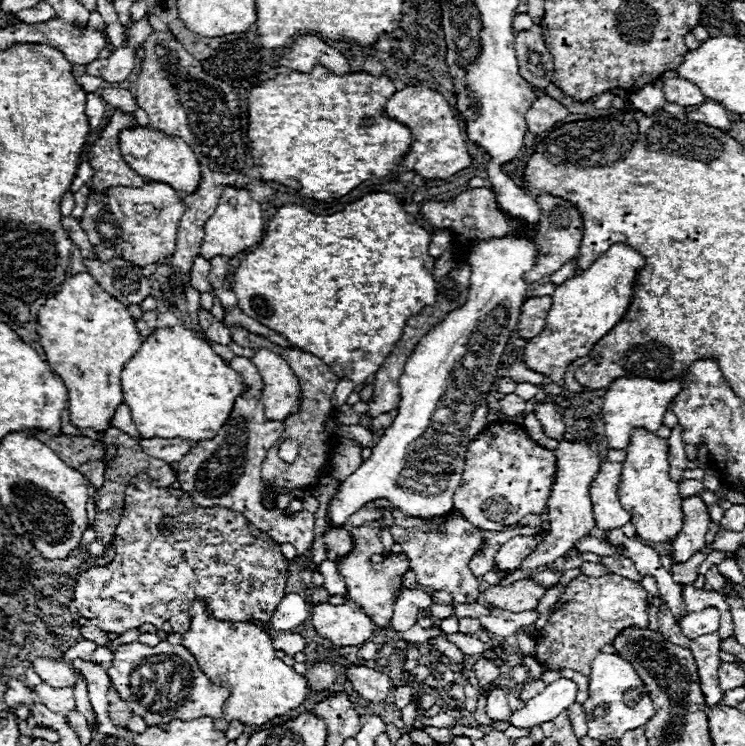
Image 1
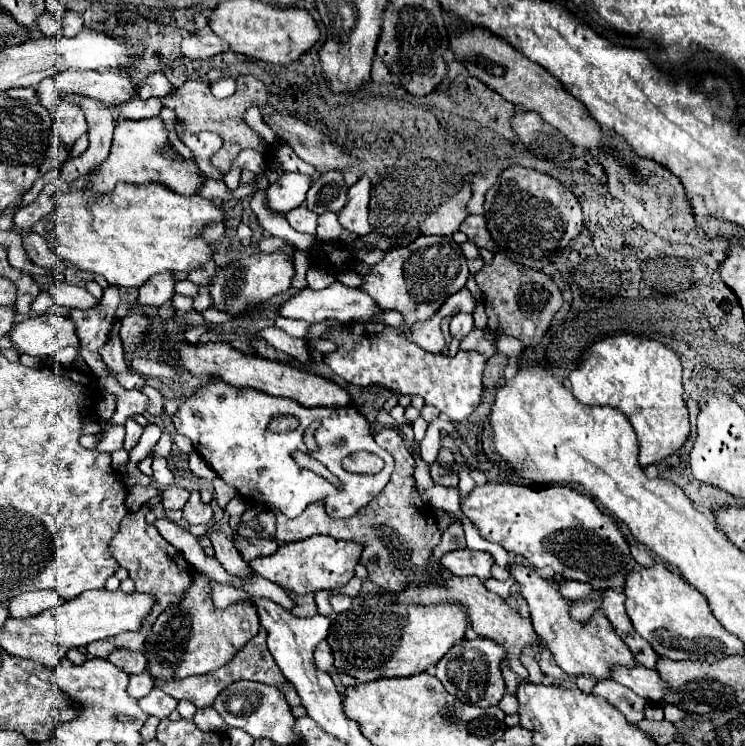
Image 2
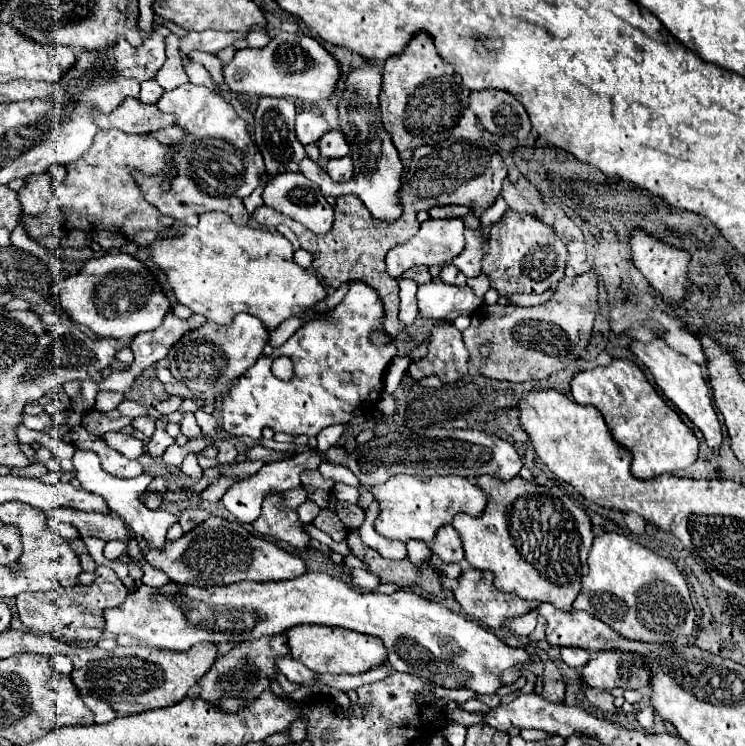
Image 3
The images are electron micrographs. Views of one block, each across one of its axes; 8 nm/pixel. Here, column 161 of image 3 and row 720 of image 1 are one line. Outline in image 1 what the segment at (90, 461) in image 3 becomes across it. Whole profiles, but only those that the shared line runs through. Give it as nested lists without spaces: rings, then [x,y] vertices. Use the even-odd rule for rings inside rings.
[[[560,678],[548,684],[542,694],[528,700],[524,708],[514,710],[510,716],[510,724],[516,728],[532,728],[542,722],[548,722],[576,702],[576,692],[578,692],[576,682]]]

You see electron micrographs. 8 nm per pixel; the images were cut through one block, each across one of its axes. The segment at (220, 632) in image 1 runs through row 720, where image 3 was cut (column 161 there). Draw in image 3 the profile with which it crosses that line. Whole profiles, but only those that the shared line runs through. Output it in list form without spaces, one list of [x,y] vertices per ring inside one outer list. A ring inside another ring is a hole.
[[[220,212],[202,214],[198,226],[174,224],[162,232],[178,236],[150,244],[150,256],[166,272],[178,302],[192,312],[222,326],[232,324],[236,314],[248,312],[262,320],[268,332],[288,318],[308,322],[318,316],[314,306],[326,298],[326,288],[316,274],[294,262],[294,248],[282,234],[236,226]]]

